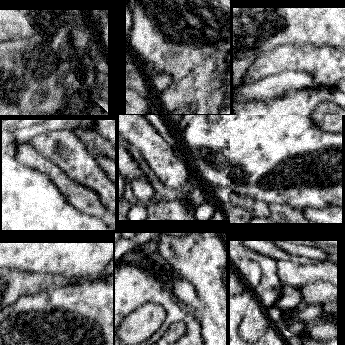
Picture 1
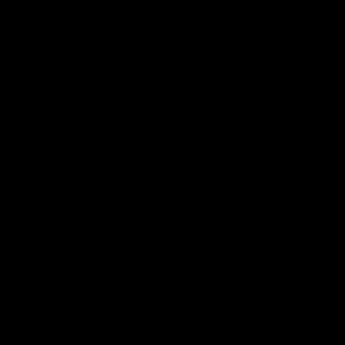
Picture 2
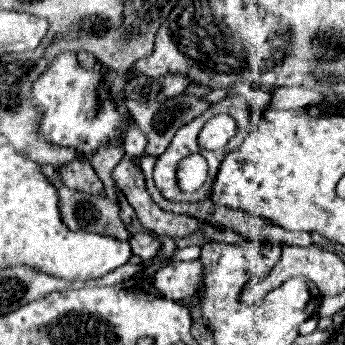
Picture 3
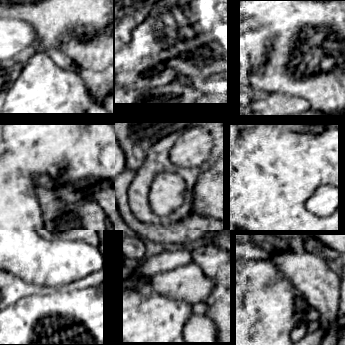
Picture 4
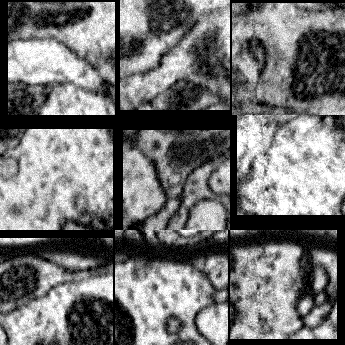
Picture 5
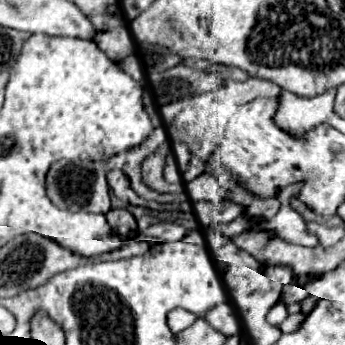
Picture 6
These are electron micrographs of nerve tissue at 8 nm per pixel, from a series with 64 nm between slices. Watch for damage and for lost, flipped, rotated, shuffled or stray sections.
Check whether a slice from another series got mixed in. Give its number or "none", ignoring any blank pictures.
none

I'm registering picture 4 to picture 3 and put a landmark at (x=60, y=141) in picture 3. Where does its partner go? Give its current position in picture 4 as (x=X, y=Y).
(x=41, y=160)

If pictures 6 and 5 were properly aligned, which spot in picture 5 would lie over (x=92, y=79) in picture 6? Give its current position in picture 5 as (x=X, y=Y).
(x=102, y=147)

